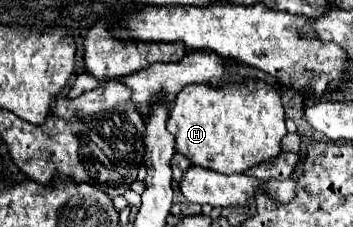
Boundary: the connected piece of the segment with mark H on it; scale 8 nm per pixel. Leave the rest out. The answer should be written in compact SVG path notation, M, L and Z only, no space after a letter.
M262 81L218 87L186 85L170 109L168 131L176 137L174 151L188 157L192 165L220 173L244 173L282 153L280 141L286 135L284 107L280 95Z

